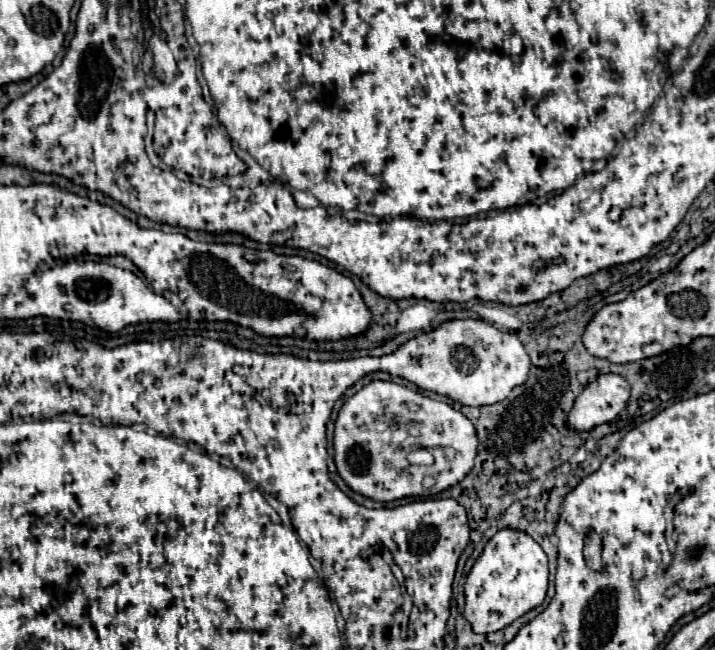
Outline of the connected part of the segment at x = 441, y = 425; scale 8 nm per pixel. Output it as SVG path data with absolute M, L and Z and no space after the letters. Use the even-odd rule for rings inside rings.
M372 380L344 402L336 418L334 462L338 474L354 492L378 502L392 502L406 496L432 496L458 484L472 470L476 452L476 430L460 410L396 382ZM394 424L414 424L420 430L420 436L408 438L408 446L434 446L432 466L410 466L406 460L408 450L390 444ZM446 448L452 448L456 456L446 458ZM424 476L434 478L434 486L428 490L424 490Z

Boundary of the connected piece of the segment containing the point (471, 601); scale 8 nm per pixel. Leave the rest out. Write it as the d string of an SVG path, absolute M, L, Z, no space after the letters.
M502 528L484 546L464 584L464 618L476 634L502 630L544 602L548 588L548 558L542 546L522 530Z

